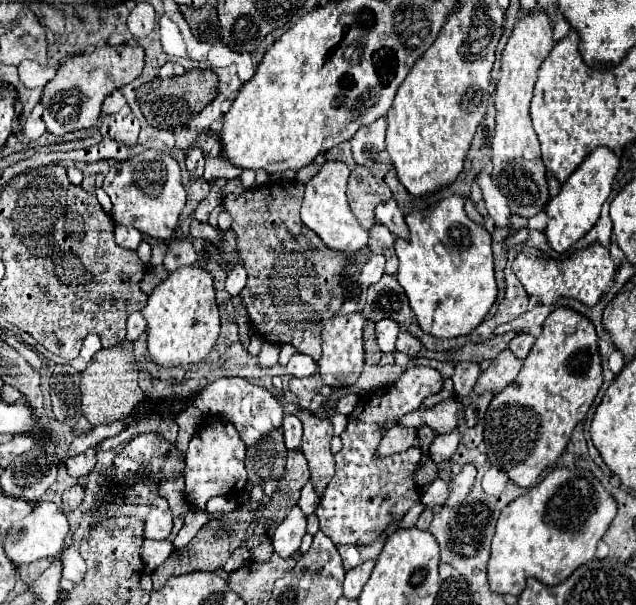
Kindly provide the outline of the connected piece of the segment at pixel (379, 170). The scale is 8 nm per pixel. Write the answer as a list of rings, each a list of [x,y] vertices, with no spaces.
[[[378,161],[374,167],[356,167],[348,179],[348,201],[358,223],[364,229],[374,225],[374,209],[378,203],[392,197],[390,187],[384,183],[384,175],[392,169],[392,163]]]

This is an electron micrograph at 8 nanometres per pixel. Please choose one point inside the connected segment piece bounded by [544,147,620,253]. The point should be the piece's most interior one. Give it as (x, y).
(574, 211)

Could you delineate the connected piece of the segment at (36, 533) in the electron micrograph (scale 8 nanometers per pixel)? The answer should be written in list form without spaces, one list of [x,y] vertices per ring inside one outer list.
[[[40,503],[38,507],[34,507],[34,511],[26,519],[18,521],[12,527],[12,531],[8,533],[8,537],[4,541],[6,555],[16,565],[32,563],[32,561],[46,559],[46,557],[54,557],[54,555],[58,555],[64,549],[64,541],[66,541],[68,531],[70,531],[70,527],[68,527],[66,515],[54,503]]]

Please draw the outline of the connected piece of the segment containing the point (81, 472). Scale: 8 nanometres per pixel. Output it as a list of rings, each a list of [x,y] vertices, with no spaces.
[[[94,447],[86,449],[84,453],[80,453],[80,455],[76,455],[76,457],[68,457],[68,459],[66,459],[68,473],[70,473],[72,477],[76,477],[76,479],[88,475],[94,465],[96,465],[96,451],[94,451]]]

